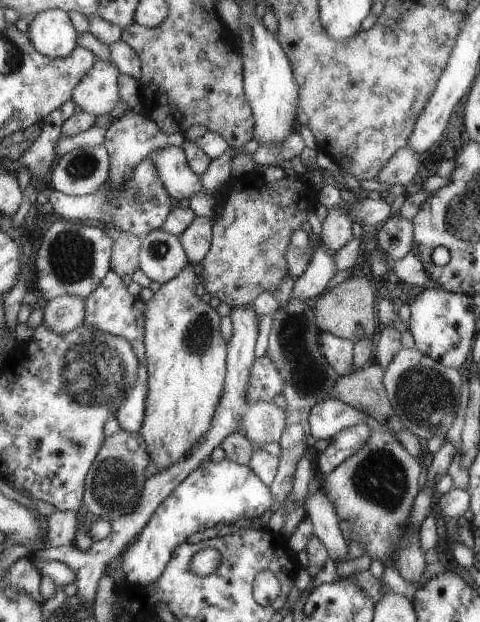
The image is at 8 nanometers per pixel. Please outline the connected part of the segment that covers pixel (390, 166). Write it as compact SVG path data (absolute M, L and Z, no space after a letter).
M406 144L382 165L380 172L373 179L390 187L393 184L405 186L414 178L422 158Z

